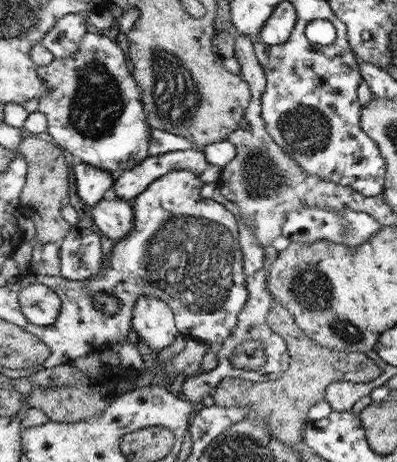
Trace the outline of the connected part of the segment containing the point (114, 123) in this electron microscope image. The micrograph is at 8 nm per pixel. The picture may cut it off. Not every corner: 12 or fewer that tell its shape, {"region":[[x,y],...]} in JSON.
{"region":[[90,32],[39,66],[25,103],[74,161],[113,174],[148,157],[125,47]]}

